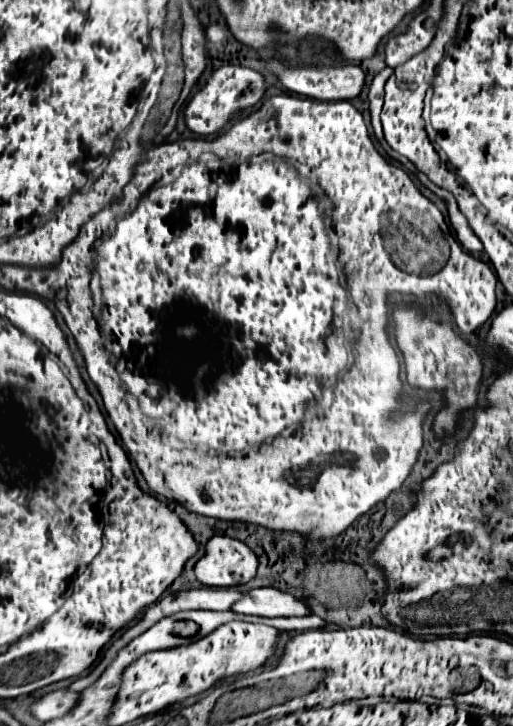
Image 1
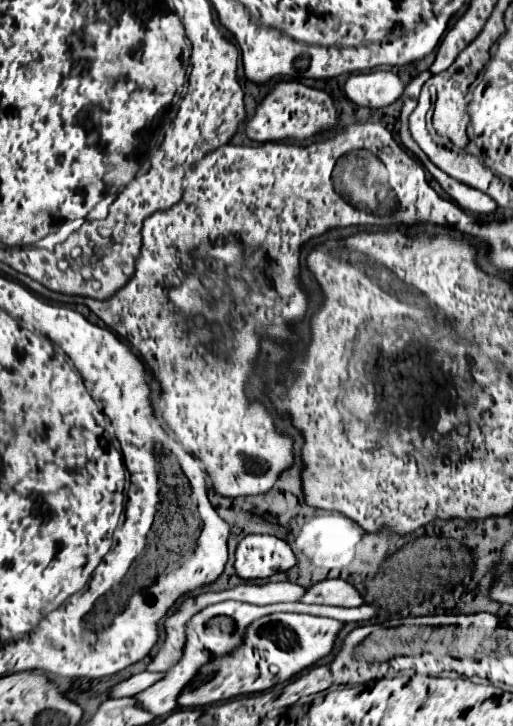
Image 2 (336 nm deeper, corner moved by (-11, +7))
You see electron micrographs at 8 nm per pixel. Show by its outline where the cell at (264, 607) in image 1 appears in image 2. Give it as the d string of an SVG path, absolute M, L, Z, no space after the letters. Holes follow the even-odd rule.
M322 580L310 588L306 588L300 598L304 604L326 604L326 606L360 606L364 598L358 590L344 580Z

